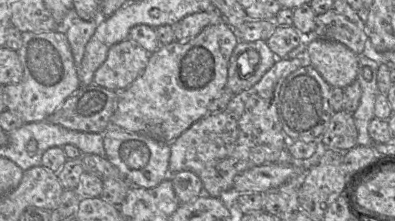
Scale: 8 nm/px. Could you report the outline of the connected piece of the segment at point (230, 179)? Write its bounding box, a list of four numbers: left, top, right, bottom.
[169,50,311,198]

